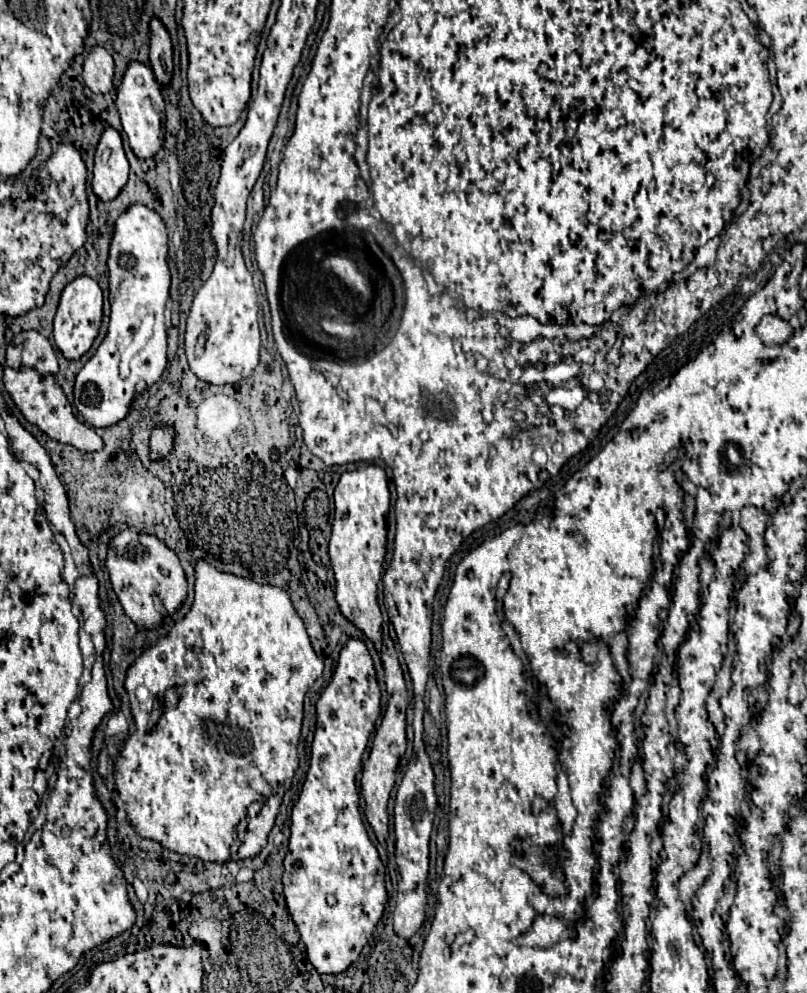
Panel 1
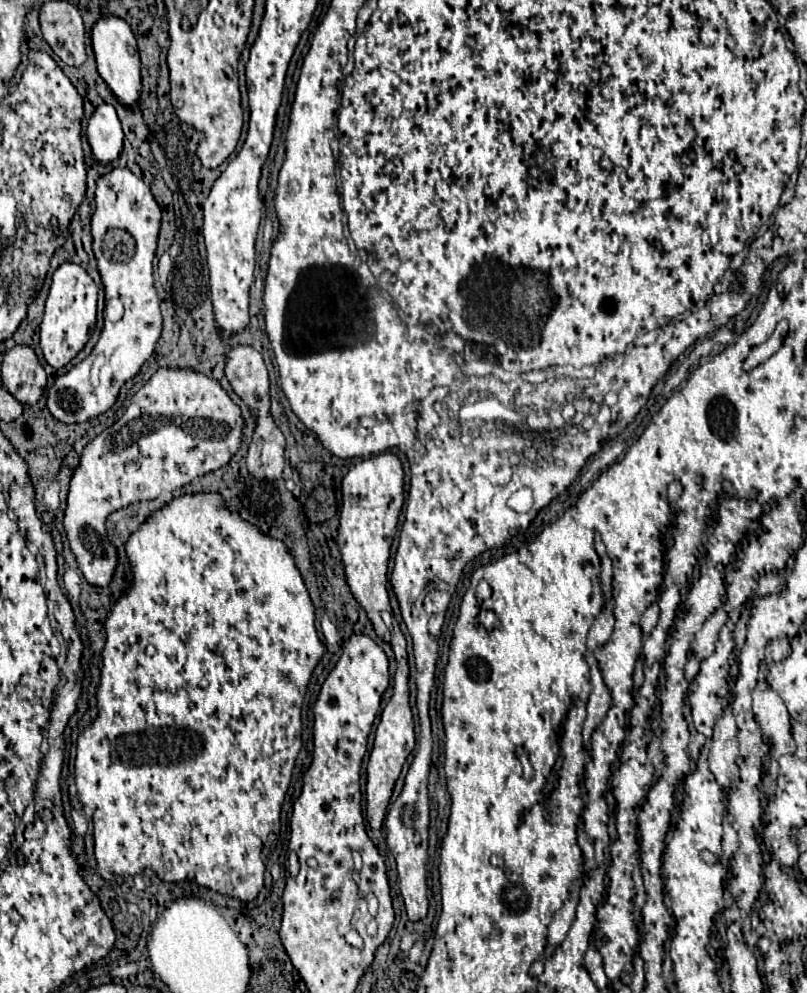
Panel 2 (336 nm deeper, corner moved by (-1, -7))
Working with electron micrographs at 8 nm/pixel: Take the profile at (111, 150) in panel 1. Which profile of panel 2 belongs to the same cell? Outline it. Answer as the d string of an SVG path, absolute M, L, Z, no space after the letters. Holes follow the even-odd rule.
M101 103L87 123L87 139L99 163L111 163L123 149L123 131L111 103Z

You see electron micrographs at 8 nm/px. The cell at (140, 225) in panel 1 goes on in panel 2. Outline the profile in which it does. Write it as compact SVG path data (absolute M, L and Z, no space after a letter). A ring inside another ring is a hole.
M115 167L109 173L101 175L97 181L95 189L95 213L91 217L91 235L93 235L93 253L97 259L97 267L103 279L105 287L105 297L117 297L123 303L123 317L119 321L105 321L105 327L101 331L101 337L93 351L77 363L73 369L67 373L59 375L51 389L47 389L47 409L49 413L61 421L61 423L81 423L91 417L101 415L107 411L117 395L119 389L123 387L125 381L129 381L141 365L149 359L149 355L155 349L155 343L161 335L161 309L159 309L159 297L153 287L153 271L151 271L151 261L155 257L157 249L157 235L159 235L159 225L161 225L161 211L159 205L155 203L151 189L143 183L143 179L135 177L129 169Z

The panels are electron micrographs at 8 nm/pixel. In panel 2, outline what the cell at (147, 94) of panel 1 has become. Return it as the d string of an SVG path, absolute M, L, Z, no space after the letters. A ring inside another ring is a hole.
M107 15L105 19L97 19L97 23L91 29L91 45L97 59L97 71L103 77L103 81L109 85L109 89L123 105L133 107L141 93L141 73L139 73L141 61L131 27L117 15Z

